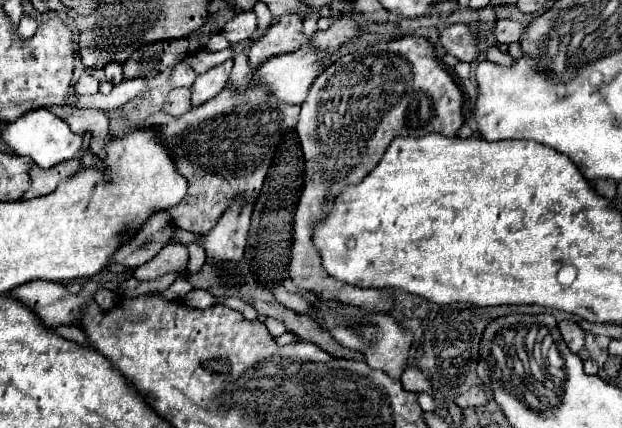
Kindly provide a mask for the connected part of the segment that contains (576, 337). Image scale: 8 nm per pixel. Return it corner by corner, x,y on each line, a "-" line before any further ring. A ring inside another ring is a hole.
563,320
563,322
559,322
559,330
561,330
563,340
567,342
567,346
569,346
575,354
585,346
583,330
581,330
573,320

